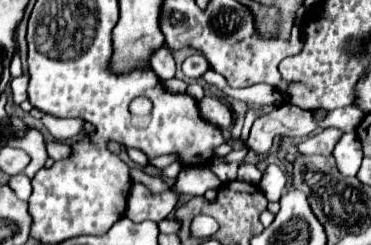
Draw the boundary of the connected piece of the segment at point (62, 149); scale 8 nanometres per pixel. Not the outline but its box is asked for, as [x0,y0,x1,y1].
[46,143,72,161]

